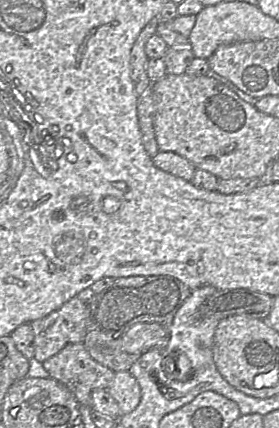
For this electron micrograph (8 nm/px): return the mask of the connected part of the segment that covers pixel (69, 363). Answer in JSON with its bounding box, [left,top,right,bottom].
[42,343,115,407]

